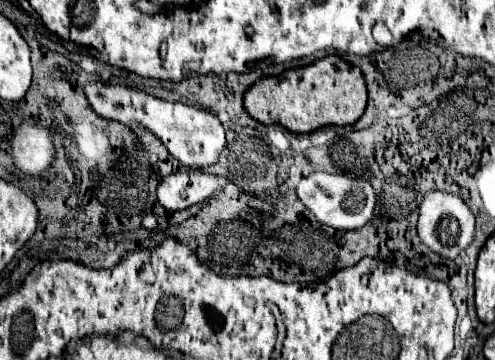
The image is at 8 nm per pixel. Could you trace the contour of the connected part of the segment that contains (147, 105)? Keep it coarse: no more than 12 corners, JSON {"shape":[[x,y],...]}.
{"shape":[[105,82],[97,116],[151,130],[187,168],[215,164],[225,128],[207,108]]}

